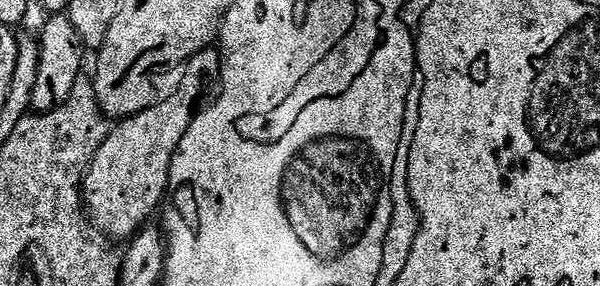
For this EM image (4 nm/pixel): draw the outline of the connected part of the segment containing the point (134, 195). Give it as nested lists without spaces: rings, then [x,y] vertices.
[[[216,51],[198,52],[184,65],[185,77],[162,104],[161,101],[154,102],[139,114],[125,117],[116,125],[117,128],[110,131],[109,137],[101,143],[89,167],[85,169],[83,208],[92,227],[94,224],[103,235],[122,242],[146,227],[148,220],[145,219],[157,207],[162,207],[161,199],[166,199],[169,167],[183,134],[187,134],[189,123],[193,121],[205,80],[216,81],[220,71],[221,57]]]

